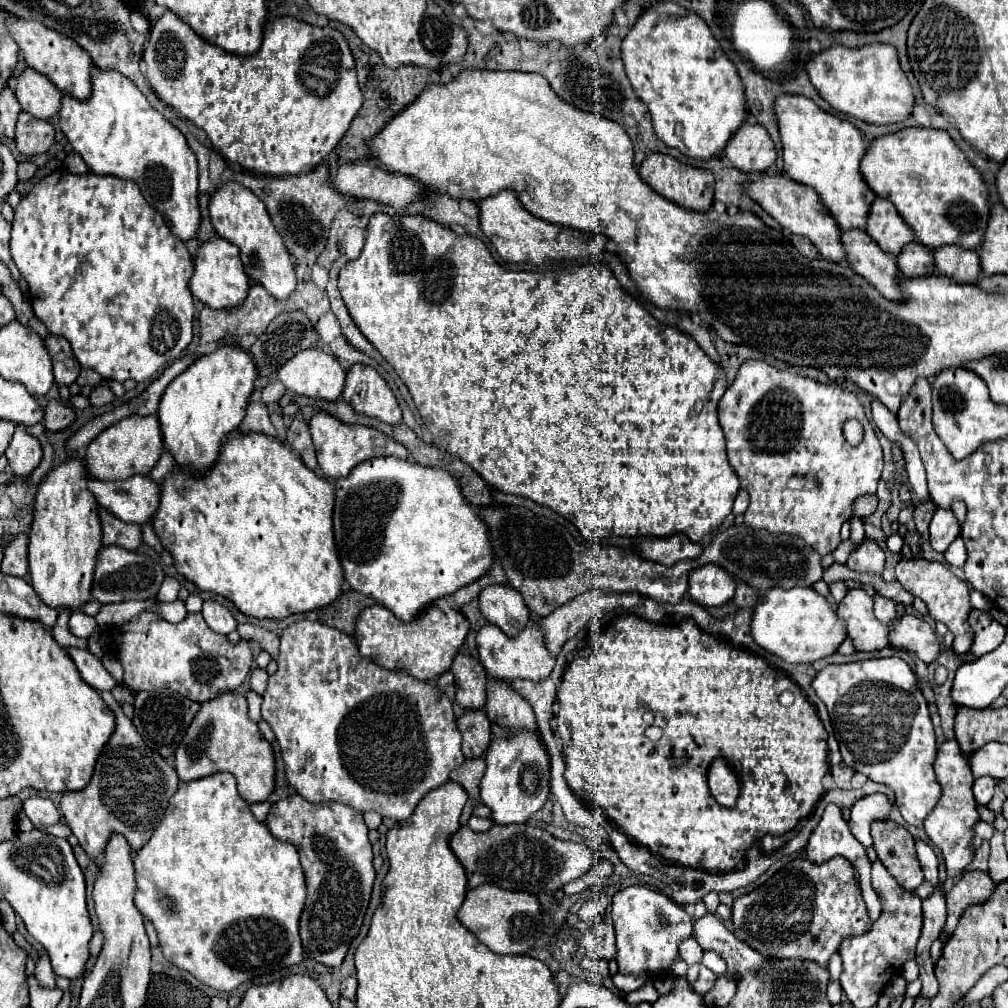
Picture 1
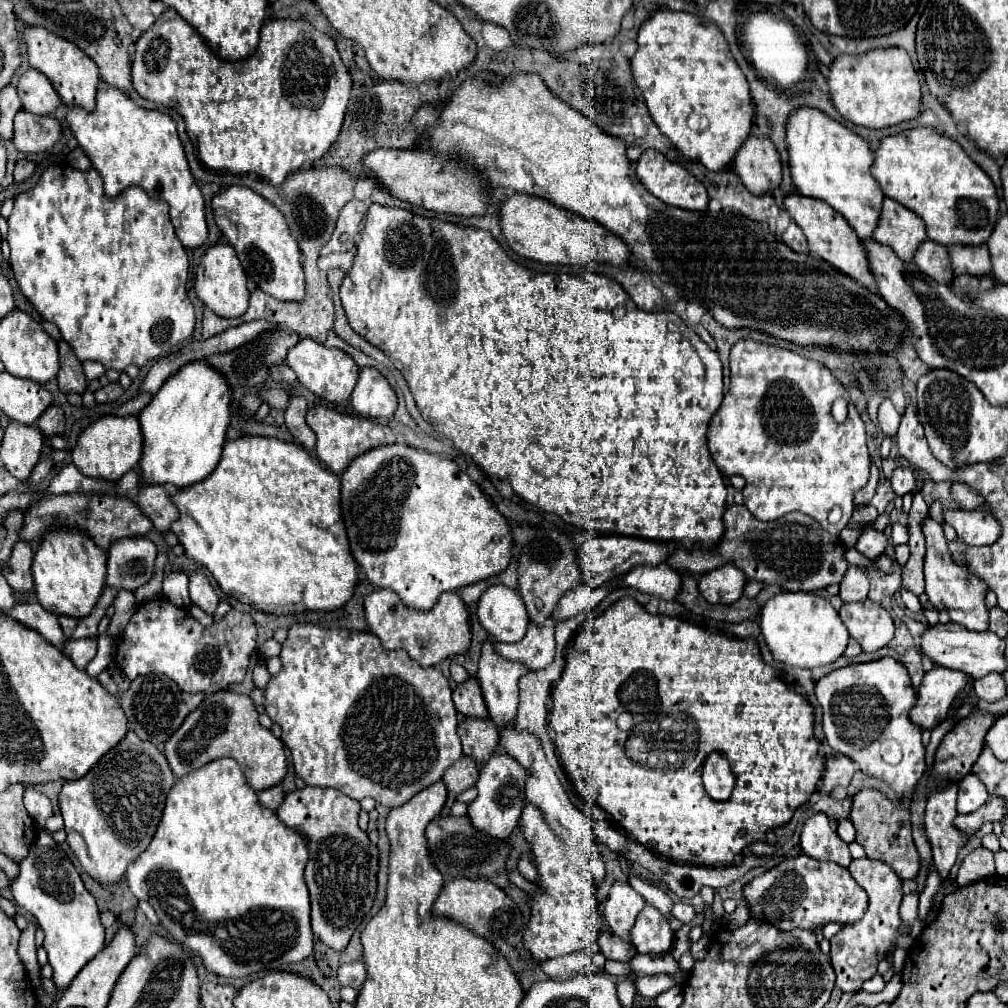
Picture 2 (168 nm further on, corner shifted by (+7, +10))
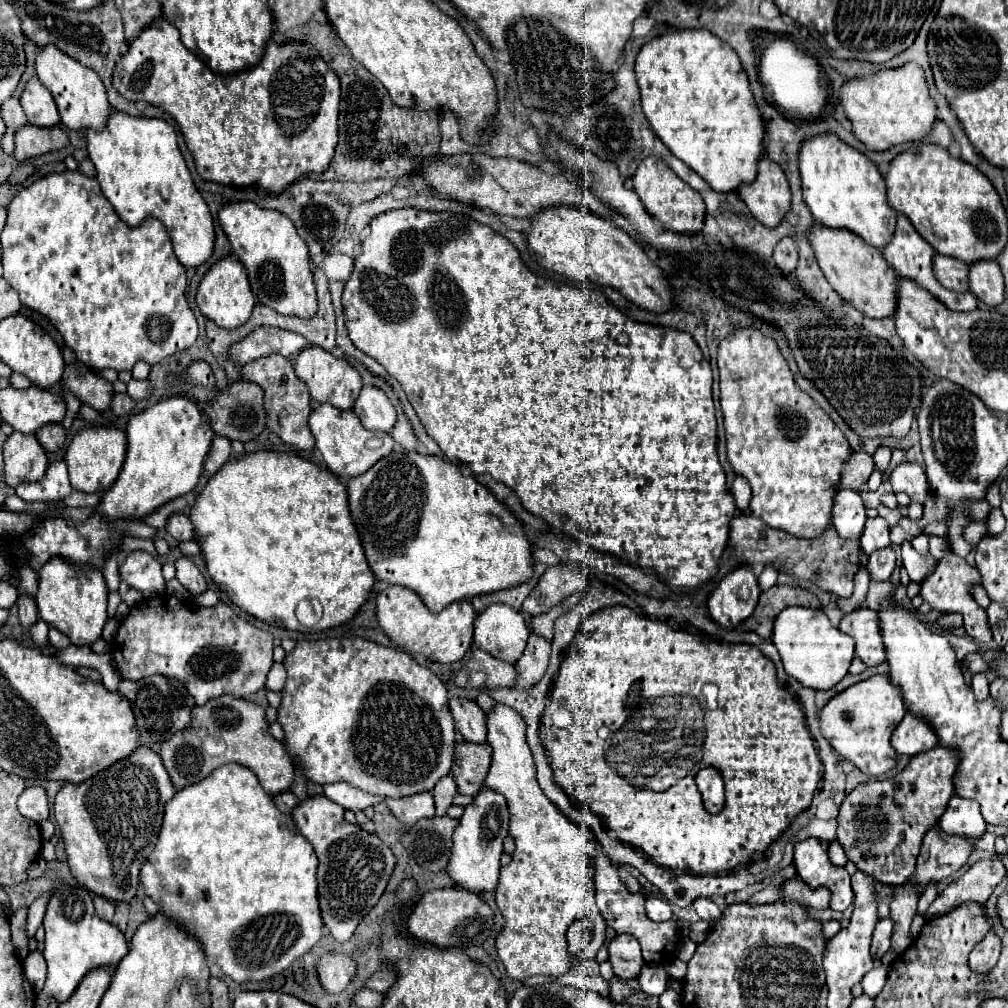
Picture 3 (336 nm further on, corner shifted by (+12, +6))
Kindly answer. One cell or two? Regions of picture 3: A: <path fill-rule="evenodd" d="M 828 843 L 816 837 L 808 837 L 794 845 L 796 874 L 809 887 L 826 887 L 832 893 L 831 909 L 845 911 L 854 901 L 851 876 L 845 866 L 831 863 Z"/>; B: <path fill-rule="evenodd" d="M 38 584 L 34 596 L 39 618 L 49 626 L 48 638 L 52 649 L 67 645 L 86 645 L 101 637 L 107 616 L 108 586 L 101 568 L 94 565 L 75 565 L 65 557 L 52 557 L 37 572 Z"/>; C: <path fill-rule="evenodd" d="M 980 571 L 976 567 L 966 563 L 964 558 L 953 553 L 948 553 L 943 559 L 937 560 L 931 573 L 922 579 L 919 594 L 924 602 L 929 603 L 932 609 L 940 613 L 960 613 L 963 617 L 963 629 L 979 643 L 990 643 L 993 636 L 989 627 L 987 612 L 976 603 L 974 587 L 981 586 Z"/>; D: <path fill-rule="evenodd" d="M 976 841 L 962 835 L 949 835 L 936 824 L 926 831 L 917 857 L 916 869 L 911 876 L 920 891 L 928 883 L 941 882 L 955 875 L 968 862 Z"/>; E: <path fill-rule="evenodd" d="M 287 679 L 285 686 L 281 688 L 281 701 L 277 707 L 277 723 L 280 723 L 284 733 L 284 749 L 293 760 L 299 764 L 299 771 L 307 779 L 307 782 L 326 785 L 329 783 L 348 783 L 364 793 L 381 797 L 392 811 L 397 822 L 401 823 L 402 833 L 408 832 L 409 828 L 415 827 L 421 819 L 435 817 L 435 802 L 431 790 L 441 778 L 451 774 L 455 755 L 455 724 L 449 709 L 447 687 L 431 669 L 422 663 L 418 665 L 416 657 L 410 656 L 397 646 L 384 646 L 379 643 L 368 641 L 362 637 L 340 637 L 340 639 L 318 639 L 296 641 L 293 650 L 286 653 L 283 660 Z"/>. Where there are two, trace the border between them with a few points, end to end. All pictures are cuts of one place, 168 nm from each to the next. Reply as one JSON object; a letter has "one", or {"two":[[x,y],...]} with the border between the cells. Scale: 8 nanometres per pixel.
{"A":"one","B":{"two":[[49,626],[55,626],[61,630],[71,643]]},"C":"one","D":"one","E":{"two":[[430,792],[423,791],[384,800]]}}

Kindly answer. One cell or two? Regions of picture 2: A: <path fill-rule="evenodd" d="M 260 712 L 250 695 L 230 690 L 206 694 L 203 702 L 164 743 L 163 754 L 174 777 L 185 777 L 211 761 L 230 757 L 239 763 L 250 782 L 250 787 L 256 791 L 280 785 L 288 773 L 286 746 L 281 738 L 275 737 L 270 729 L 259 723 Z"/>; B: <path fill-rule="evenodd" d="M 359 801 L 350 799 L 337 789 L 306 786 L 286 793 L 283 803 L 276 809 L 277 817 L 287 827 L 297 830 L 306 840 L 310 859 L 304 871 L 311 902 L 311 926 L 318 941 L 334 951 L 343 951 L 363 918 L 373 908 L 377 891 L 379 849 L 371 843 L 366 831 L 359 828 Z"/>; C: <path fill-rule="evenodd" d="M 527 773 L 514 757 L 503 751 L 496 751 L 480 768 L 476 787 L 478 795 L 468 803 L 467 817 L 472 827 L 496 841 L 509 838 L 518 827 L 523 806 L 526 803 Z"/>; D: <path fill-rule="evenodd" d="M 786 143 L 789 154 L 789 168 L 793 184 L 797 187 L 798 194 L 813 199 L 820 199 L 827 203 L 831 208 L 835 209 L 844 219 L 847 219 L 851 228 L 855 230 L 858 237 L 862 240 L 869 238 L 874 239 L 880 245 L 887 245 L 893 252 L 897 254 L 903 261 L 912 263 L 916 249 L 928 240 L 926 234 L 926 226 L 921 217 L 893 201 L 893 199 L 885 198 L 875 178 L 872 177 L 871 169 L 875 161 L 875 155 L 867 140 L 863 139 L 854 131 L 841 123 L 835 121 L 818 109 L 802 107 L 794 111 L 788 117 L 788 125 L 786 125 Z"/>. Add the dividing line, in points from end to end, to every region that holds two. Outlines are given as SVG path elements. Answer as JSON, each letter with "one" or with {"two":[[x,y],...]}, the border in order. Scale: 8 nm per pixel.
{"A":"one","B":"one","C":"one","D":{"two":[[886,198],[881,204],[879,221],[874,228],[872,237]]}}

